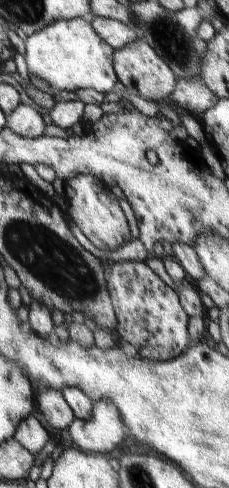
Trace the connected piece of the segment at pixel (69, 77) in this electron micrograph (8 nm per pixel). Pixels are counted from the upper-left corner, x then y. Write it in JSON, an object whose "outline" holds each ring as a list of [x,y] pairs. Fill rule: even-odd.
{"outline":[[[88,18],[74,20],[56,20],[46,28],[26,36],[24,40],[24,64],[28,76],[48,84],[54,94],[76,92],[76,90],[96,90],[104,96],[110,94],[118,82],[118,74],[114,74],[112,62],[114,50],[106,44],[90,26]]]}

